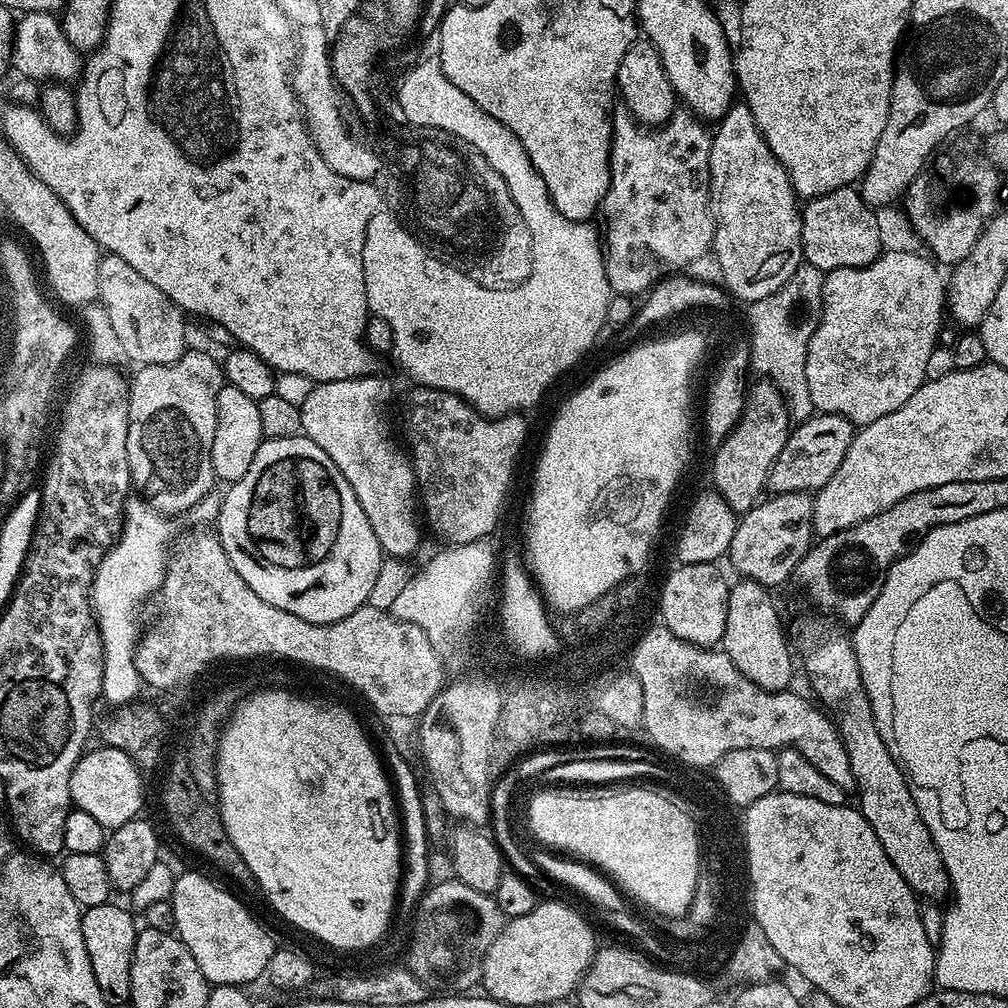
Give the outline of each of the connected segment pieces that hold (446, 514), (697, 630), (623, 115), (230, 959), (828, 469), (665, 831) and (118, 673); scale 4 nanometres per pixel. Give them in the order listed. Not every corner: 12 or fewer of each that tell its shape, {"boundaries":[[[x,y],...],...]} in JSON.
{"boundaries":[[[419,386],[404,408],[423,519],[449,545],[488,538],[520,414],[482,416]],[[716,564],[667,573],[663,627],[700,648],[724,639],[730,584]],[[612,118],[598,209],[613,293],[709,255],[705,121]],[[175,877],[175,935],[209,985],[252,986],[272,936],[240,896]],[[813,414],[789,431],[768,488],[806,492],[842,466],[854,425]],[[548,786],[527,827],[660,912],[696,880],[655,787]],[[124,505],[120,537],[92,579],[112,706],[142,689],[140,603],[161,591],[169,517]]]}

